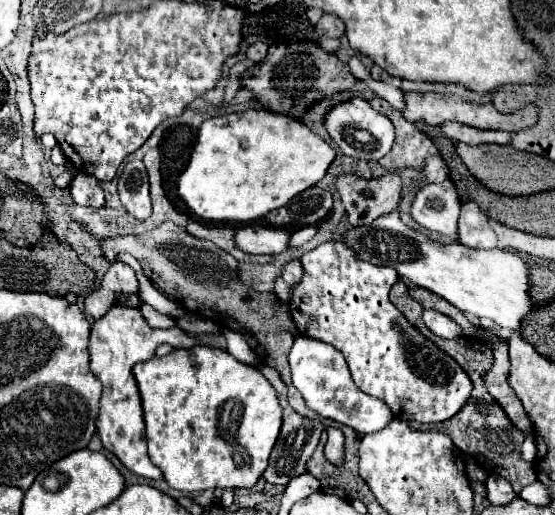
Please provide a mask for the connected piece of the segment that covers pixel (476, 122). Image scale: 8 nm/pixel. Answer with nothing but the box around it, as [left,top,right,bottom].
[403,92,537,132]

